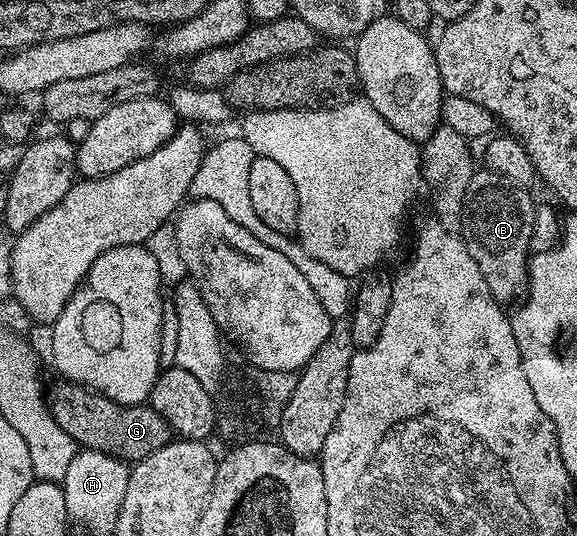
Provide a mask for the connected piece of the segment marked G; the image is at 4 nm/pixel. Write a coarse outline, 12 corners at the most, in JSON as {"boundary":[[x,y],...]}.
{"boundary":[[59,380],[49,405],[76,447],[128,464],[173,441],[151,405]]}

